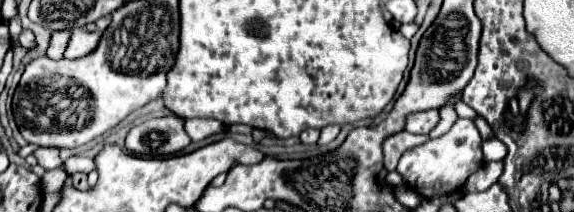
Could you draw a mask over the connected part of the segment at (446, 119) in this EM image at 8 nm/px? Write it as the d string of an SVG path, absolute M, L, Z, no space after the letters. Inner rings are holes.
M445 105L445 107L441 109L441 121L439 121L439 125L429 133L429 137L431 137L431 139L437 139L437 137L445 135L445 133L453 127L453 123L455 123L457 119L459 119L459 117L457 117L457 113L455 113L455 107L453 107L453 105Z

